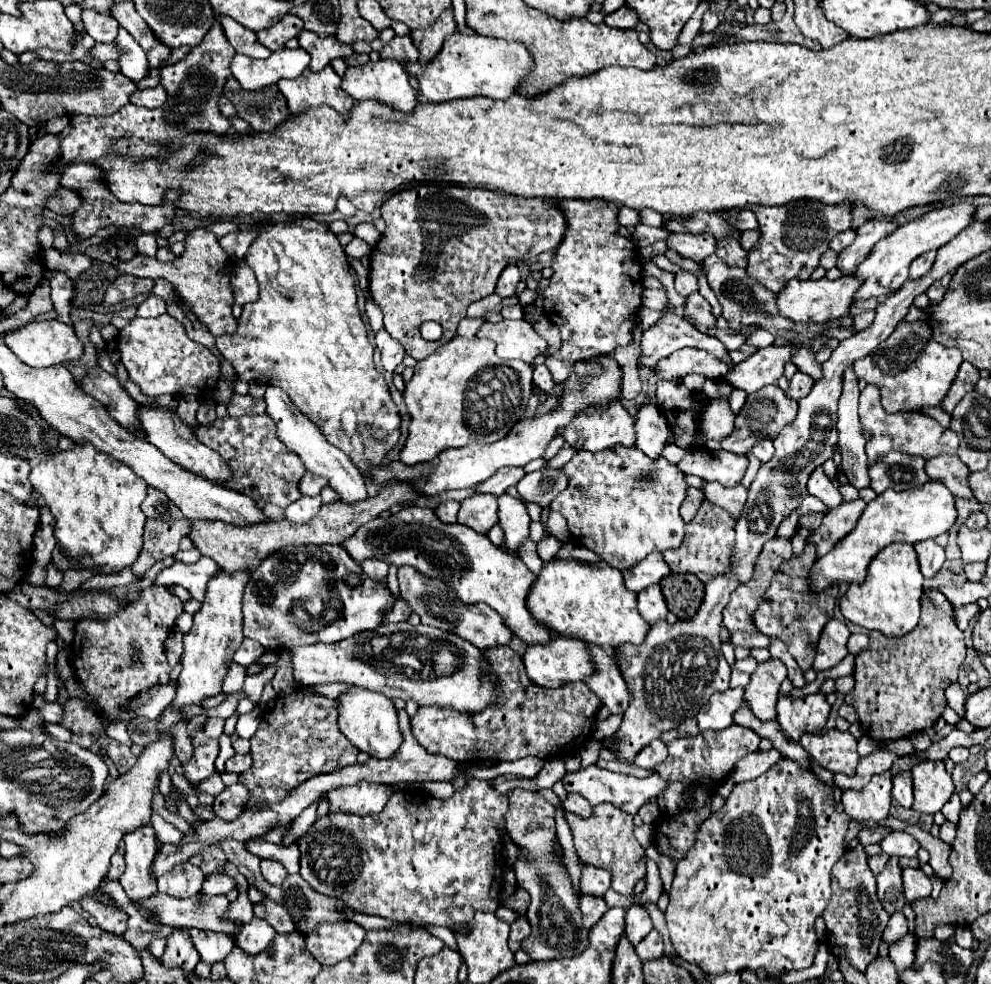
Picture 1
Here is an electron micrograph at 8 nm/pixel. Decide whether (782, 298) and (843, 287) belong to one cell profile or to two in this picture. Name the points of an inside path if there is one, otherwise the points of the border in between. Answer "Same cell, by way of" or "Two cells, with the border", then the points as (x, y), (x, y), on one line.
Same cell, by way of (815, 292)

